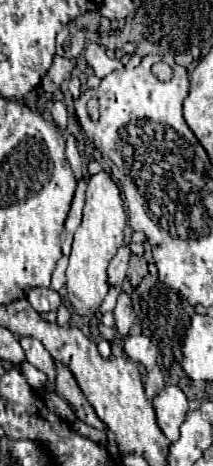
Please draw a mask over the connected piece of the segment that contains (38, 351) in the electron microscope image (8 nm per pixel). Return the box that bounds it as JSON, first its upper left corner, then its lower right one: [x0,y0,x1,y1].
[19,336,55,382]

